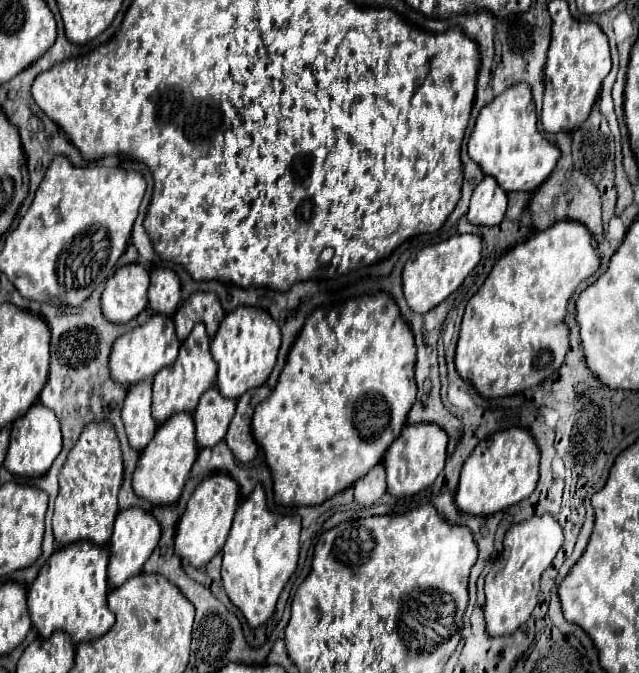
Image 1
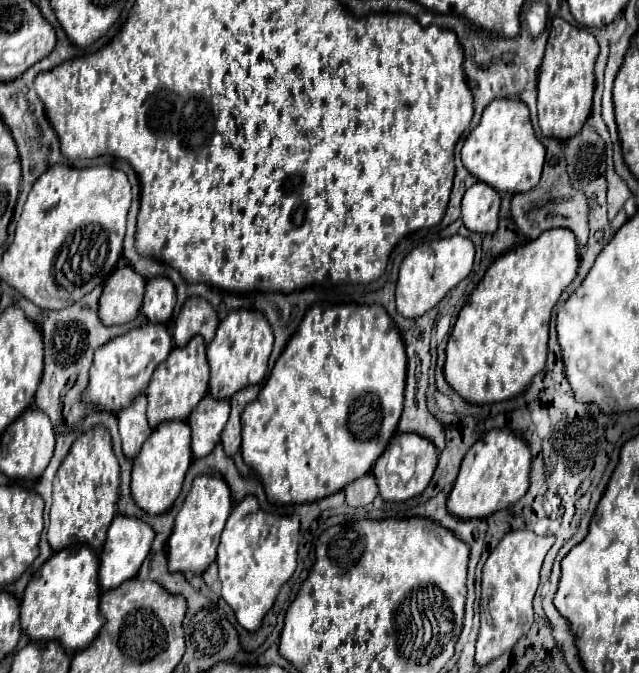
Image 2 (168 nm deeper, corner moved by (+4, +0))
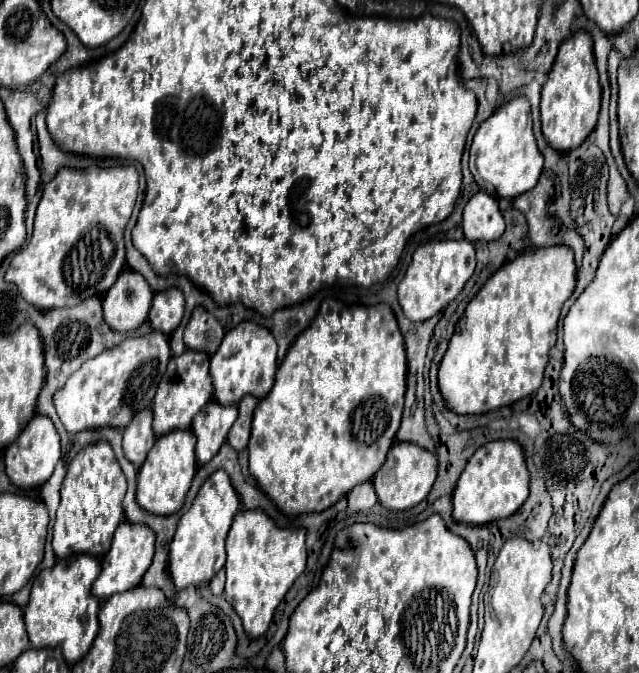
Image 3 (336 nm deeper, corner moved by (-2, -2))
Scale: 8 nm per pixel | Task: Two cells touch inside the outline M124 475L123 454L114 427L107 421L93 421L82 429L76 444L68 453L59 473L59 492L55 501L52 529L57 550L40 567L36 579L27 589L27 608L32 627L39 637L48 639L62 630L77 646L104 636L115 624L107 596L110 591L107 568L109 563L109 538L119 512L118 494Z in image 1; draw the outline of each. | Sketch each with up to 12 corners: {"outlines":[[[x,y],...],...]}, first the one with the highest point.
{"outlines":[[[114,427],[82,429],[59,473],[57,546],[108,547],[123,454]],[[57,546],[27,589],[39,637],[77,646],[115,616],[108,547]]]}

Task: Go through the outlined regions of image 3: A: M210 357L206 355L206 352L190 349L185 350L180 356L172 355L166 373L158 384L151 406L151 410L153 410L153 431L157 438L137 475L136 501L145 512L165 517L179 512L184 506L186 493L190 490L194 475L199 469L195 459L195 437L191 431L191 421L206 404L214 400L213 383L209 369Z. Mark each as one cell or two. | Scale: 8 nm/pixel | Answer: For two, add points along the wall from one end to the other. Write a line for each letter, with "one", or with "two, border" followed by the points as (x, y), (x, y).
A: two, border (190, 429), (174, 428), (157, 437)

